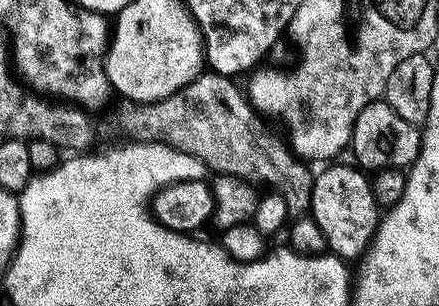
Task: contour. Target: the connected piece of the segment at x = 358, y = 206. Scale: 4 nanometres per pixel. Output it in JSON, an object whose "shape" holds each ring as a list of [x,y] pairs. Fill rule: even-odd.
{"shape":[[[331,164],[328,170],[323,170],[320,174],[314,175],[315,183],[313,184],[312,202],[309,211],[310,217],[314,218],[317,228],[321,228],[321,232],[325,232],[325,240],[327,241],[327,249],[334,257],[340,260],[347,260],[346,258],[356,258],[356,260],[362,259],[368,250],[372,247],[372,242],[376,239],[376,234],[379,231],[379,223],[381,221],[381,207],[375,203],[375,197],[371,191],[371,178],[368,177],[362,169],[356,168],[354,165],[351,166],[335,166],[339,164]]]}

